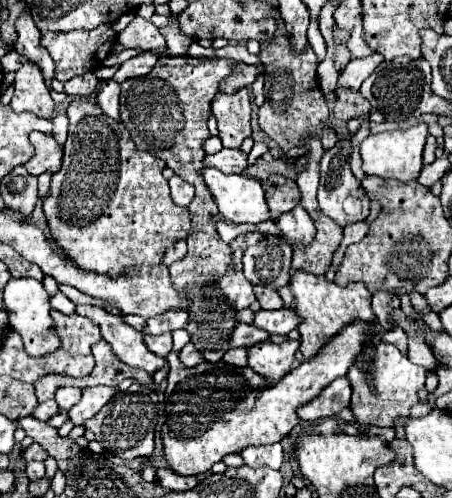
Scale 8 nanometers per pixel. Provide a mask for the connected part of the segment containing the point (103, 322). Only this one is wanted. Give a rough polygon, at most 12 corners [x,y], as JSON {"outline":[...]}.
{"outline":[[99,306],[77,314],[101,326],[103,340],[127,366],[149,376],[165,358],[147,350],[143,334]]}

